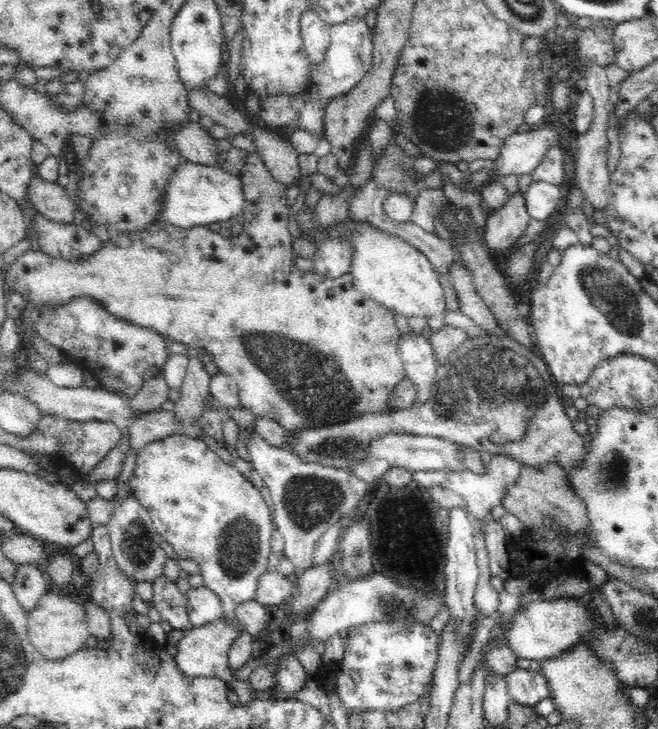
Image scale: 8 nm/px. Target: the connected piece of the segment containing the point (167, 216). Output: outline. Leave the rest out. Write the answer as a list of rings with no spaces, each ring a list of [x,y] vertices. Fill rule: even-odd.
[[[185,162],[173,173],[165,192],[164,211],[157,220],[169,221],[180,228],[209,226],[212,222],[227,224],[230,218],[235,221],[245,214],[248,201],[240,176],[224,172],[221,168]]]

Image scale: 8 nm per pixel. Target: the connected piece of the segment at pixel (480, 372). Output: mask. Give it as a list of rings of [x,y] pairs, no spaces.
[[[483,334],[482,336],[476,336],[464,341],[458,350],[454,351],[450,356],[447,356],[444,364],[440,365],[437,370],[431,396],[422,404],[391,412],[379,413],[378,415],[363,415],[357,419],[350,420],[348,423],[334,424],[333,427],[312,427],[303,431],[294,431],[293,437],[297,438],[297,443],[294,443],[292,448],[286,448],[286,450],[302,457],[305,461],[314,461],[329,467],[342,469],[350,461],[359,460],[360,454],[364,452],[364,446],[366,446],[372,438],[379,437],[380,434],[386,433],[405,433],[408,435],[412,434],[413,436],[434,436],[438,439],[448,440],[456,445],[474,448],[480,453],[487,452],[490,453],[490,455],[510,455],[512,458],[516,459],[516,461],[520,461],[522,465],[539,465],[545,461],[556,461],[559,465],[564,467],[564,469],[569,469],[586,453],[587,438],[576,433],[573,421],[566,415],[565,408],[562,406],[562,400],[560,400],[560,398],[561,396],[558,393],[557,384],[551,379],[545,360],[540,353],[535,349],[526,348],[526,345],[516,343],[510,338],[497,338],[494,335]]]

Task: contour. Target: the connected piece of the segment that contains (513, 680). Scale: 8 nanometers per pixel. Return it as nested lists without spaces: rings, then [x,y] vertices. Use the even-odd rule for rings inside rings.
[[[516,667],[505,679],[508,695],[518,704],[533,707],[550,694],[549,680],[540,671]]]

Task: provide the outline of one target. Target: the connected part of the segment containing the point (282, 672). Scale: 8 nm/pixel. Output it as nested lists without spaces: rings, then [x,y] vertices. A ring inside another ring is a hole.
[[[282,656],[279,657],[276,676],[277,683],[274,691],[279,699],[292,698],[298,690],[304,688],[304,683],[309,678],[295,656],[286,656],[286,659],[282,659]]]

